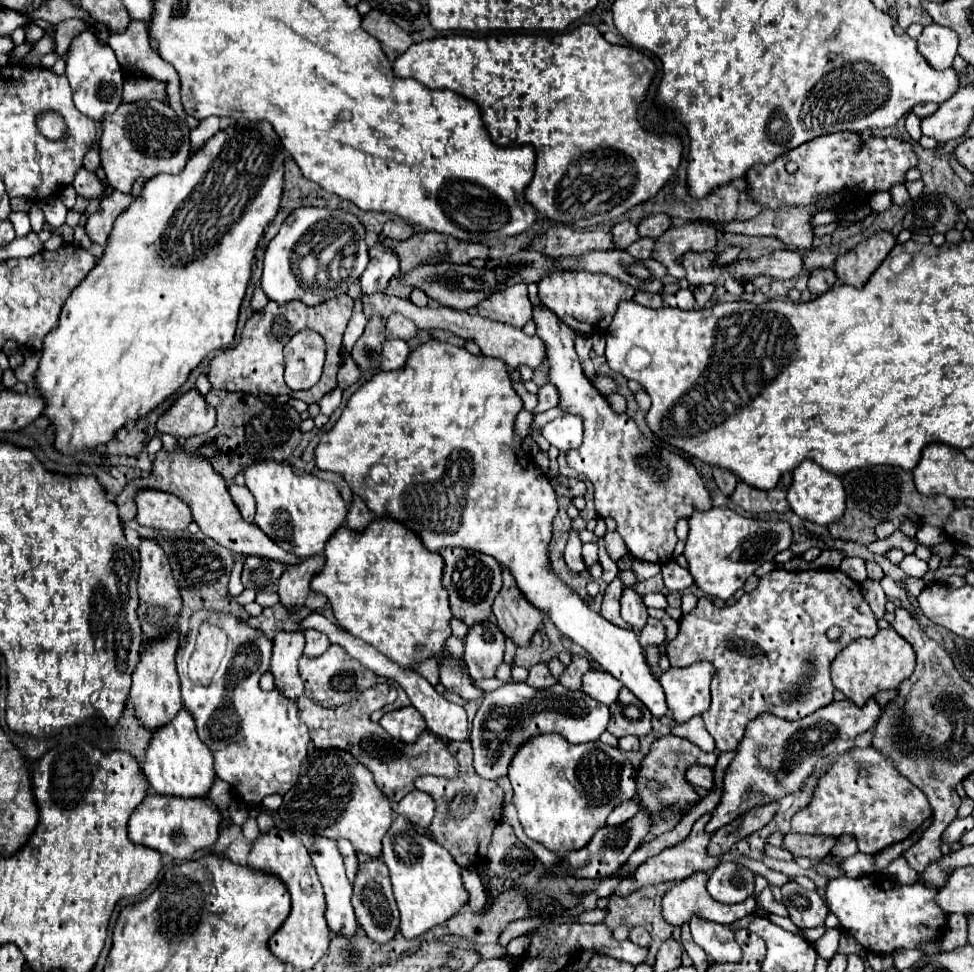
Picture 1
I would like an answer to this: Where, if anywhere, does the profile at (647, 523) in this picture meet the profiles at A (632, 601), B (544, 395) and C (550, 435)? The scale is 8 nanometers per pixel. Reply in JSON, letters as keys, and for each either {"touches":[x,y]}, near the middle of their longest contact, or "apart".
{"A":"apart","B":{"touches":[555,390]},"C":{"touches":[582,429]}}

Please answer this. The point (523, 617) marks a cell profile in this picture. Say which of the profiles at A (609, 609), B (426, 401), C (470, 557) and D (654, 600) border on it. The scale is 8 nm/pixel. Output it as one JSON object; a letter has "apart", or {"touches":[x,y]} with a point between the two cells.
{"A":"apart","B":{"touches":[523,593]},"C":{"touches":[498,592]},"D":"apart"}

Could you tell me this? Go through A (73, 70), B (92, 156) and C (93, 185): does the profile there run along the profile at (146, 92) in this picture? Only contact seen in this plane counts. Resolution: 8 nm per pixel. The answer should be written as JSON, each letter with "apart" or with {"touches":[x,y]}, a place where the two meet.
{"A":{"touches":[122,88]},"B":"apart","C":"apart"}

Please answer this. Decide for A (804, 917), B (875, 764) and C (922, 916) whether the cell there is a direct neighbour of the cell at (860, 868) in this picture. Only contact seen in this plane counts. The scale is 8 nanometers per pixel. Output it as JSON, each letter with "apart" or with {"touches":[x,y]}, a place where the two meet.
{"A":"apart","B":{"touches":[866,852]},"C":{"touches":[859,876]}}

